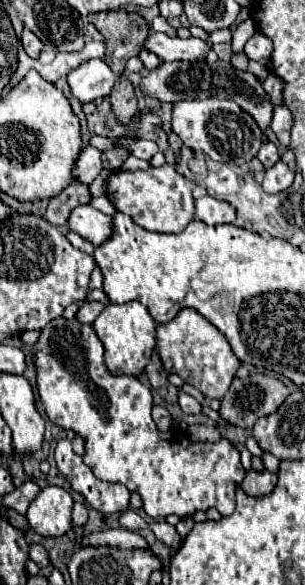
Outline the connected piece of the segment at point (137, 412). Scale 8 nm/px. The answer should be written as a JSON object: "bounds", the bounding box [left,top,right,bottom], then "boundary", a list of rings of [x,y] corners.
{"bounds":[33,318,245,518],"boundary":[[[65,318],[53,320],[53,324],[47,324],[41,330],[41,338],[33,346],[33,360],[37,368],[37,390],[47,416],[55,424],[71,428],[85,440],[83,460],[99,480],[123,484],[131,492],[137,492],[143,498],[143,510],[151,518],[167,518],[169,514],[185,518],[199,510],[207,512],[209,508],[217,508],[221,516],[233,514],[235,492],[245,480],[241,454],[235,444],[227,438],[221,438],[219,442],[193,442],[183,432],[157,430],[151,418],[151,390],[135,376],[109,372],[103,360],[103,344],[91,326]]]}

